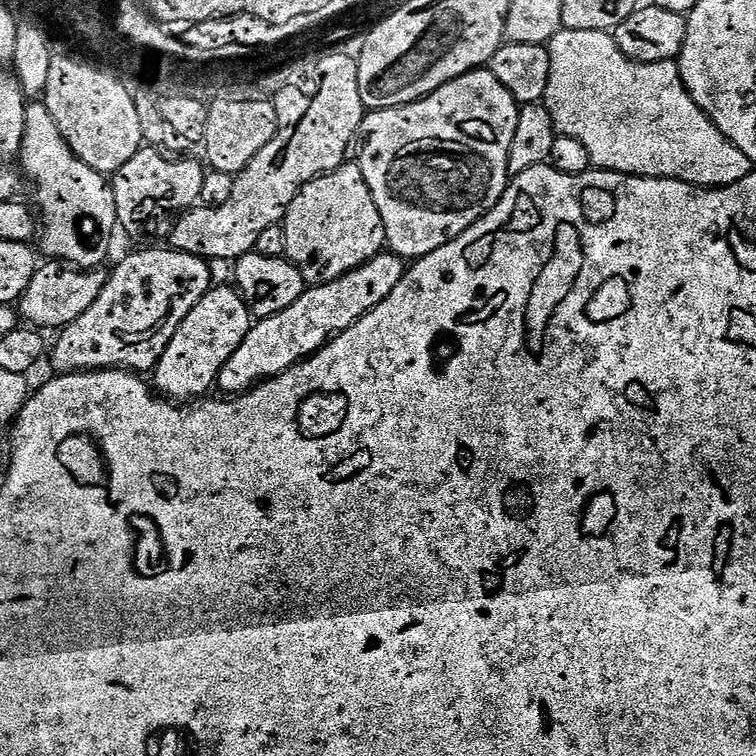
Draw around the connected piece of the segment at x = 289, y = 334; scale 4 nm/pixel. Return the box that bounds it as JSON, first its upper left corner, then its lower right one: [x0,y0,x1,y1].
[218,250,405,394]

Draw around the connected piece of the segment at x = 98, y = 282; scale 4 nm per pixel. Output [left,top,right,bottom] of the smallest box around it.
[18,262,105,330]

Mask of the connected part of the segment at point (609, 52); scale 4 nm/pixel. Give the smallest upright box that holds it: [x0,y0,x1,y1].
[543,27,754,188]

